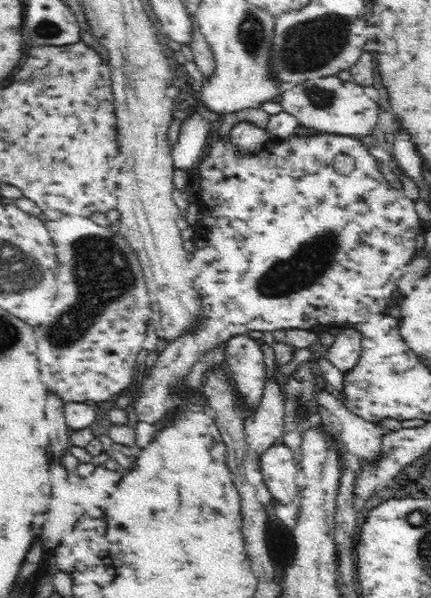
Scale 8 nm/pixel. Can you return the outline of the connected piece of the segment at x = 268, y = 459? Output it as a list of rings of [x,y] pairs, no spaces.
[[[273,444],[260,456],[261,474],[267,490],[279,504],[293,502],[296,490],[296,468],[288,446]]]

